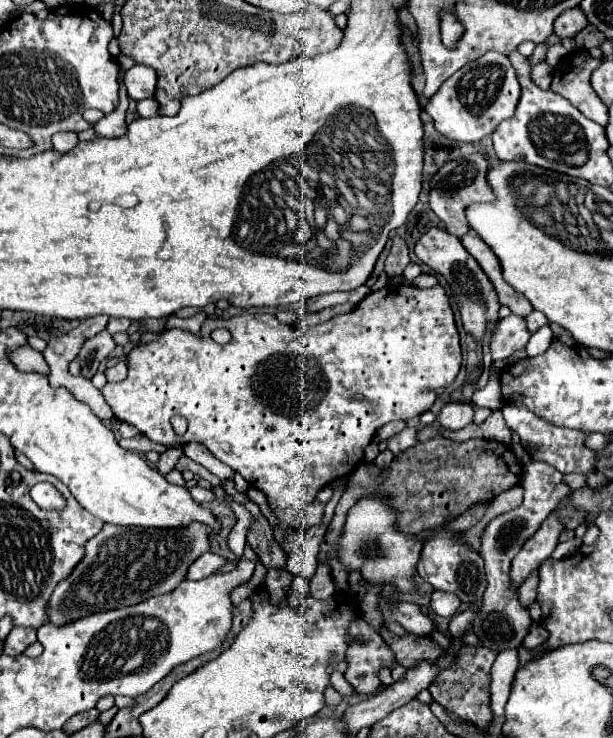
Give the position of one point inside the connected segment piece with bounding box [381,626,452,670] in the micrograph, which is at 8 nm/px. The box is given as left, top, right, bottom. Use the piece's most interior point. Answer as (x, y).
(409, 650)

